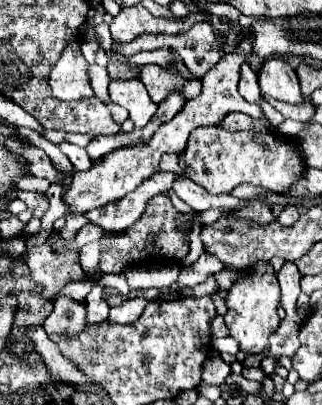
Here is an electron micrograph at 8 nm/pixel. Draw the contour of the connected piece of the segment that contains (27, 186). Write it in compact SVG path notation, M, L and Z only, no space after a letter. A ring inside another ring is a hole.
M25 175L25 177L21 177L21 179L17 181L17 189L25 189L25 191L44 193L47 191L47 187L51 187L51 181L39 179L39 177L29 177L29 175Z

